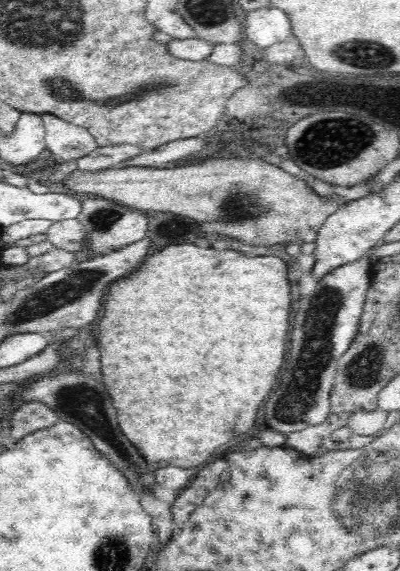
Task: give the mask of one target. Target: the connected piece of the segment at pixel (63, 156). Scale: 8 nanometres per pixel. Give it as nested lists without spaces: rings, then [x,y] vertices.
[[[49,113],[40,115],[46,130],[46,148],[58,160],[76,161],[98,147],[95,137],[86,128],[65,122],[65,120]]]

